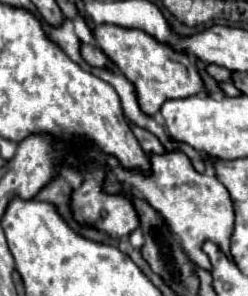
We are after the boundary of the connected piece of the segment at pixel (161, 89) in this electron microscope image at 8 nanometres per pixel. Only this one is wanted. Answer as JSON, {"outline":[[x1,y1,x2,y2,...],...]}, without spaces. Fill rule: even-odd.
{"outline":[[99,25,93,31,99,49,121,69,121,73,135,85,135,95,139,97,139,107,143,113,153,117,161,105,169,99,183,99,205,91,199,69,193,65,187,53,175,51,167,43,159,43,155,37,141,29,125,29,117,25],[193,65,193,73,191,73]]}

